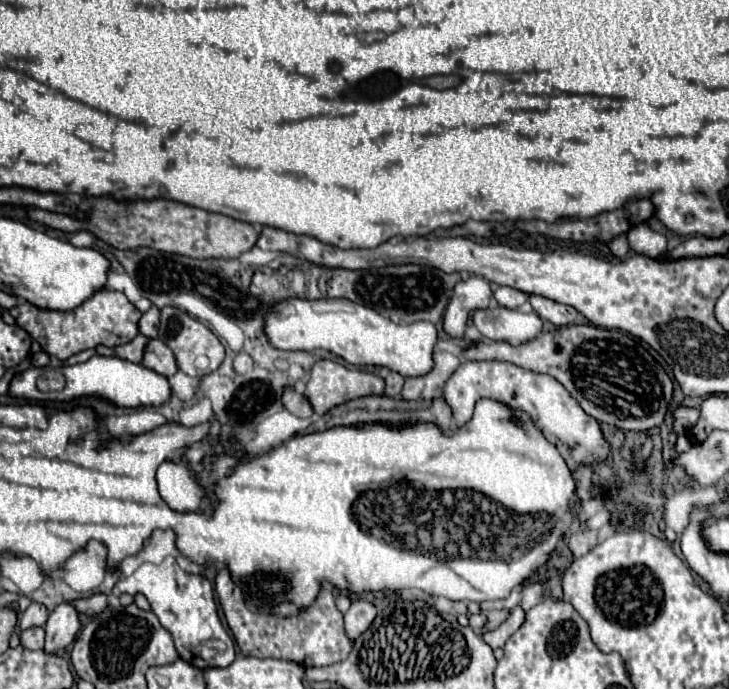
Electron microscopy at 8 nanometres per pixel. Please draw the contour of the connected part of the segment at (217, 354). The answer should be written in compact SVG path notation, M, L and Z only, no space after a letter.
M165 306L161 308L161 322L159 322L159 340L163 340L175 354L175 360L177 360L177 366L179 370L183 370L185 374L191 374L195 376L199 370L195 368L195 358L197 356L207 356L209 358L209 372L211 370L217 370L219 364L223 362L225 358L225 348L223 344L219 342L219 338L199 320L191 318L185 310L179 310L175 306Z

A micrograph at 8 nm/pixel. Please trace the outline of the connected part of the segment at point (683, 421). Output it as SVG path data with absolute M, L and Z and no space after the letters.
M677 408L673 412L673 416L675 416L675 432L685 434L697 422L699 410L695 410L695 408Z

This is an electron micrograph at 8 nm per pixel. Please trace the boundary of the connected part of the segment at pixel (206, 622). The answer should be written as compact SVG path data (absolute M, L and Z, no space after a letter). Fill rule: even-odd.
M167 556L157 566L141 564L131 576L127 576L115 584L113 594L119 596L123 592L127 592L131 596L141 592L147 596L151 610L159 618L161 626L173 634L175 648L185 662L205 670L205 668L213 668L213 666L229 666L235 660L233 640L229 638L229 634L225 632L225 628L217 616L217 606L215 606L213 588L209 584L209 580L205 576L181 570L173 556ZM209 640L223 640L227 648L223 652L213 650L207 646Z

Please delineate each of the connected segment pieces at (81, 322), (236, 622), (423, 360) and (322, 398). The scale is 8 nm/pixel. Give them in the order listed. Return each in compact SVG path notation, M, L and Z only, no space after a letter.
M105 288L69 312L39 310L29 302L19 302L15 308L11 308L11 314L15 314L15 322L27 330L31 338L37 340L45 352L49 352L49 356L59 360L67 360L69 356L87 348L95 348L97 344L115 348L131 342L139 334L137 322L141 318L141 312L125 298L125 294Z
M221 566L217 572L215 588L219 594L221 608L225 612L227 624L245 656L255 658L283 658L297 662L303 668L309 666L329 666L341 662L351 652L353 642L347 638L343 628L343 614L335 606L335 594L331 584L323 582L321 592L309 608L299 610L297 616L279 618L269 612L255 612L245 604L243 588L231 578L227 566Z
M291 298L273 304L265 316L265 334L271 344L281 350L329 350L353 366L381 366L409 376L427 374L433 366L433 348L437 344L437 330L431 322L413 322L407 326L395 324L367 306L351 300L323 298L299 300Z
M317 360L311 368L311 376L309 382L305 386L305 398L311 402L313 410L323 416L327 414L331 408L353 400L353 398L363 398L363 396L381 396L385 388L385 382L379 374L373 372L361 372L361 370L349 370L333 360Z

